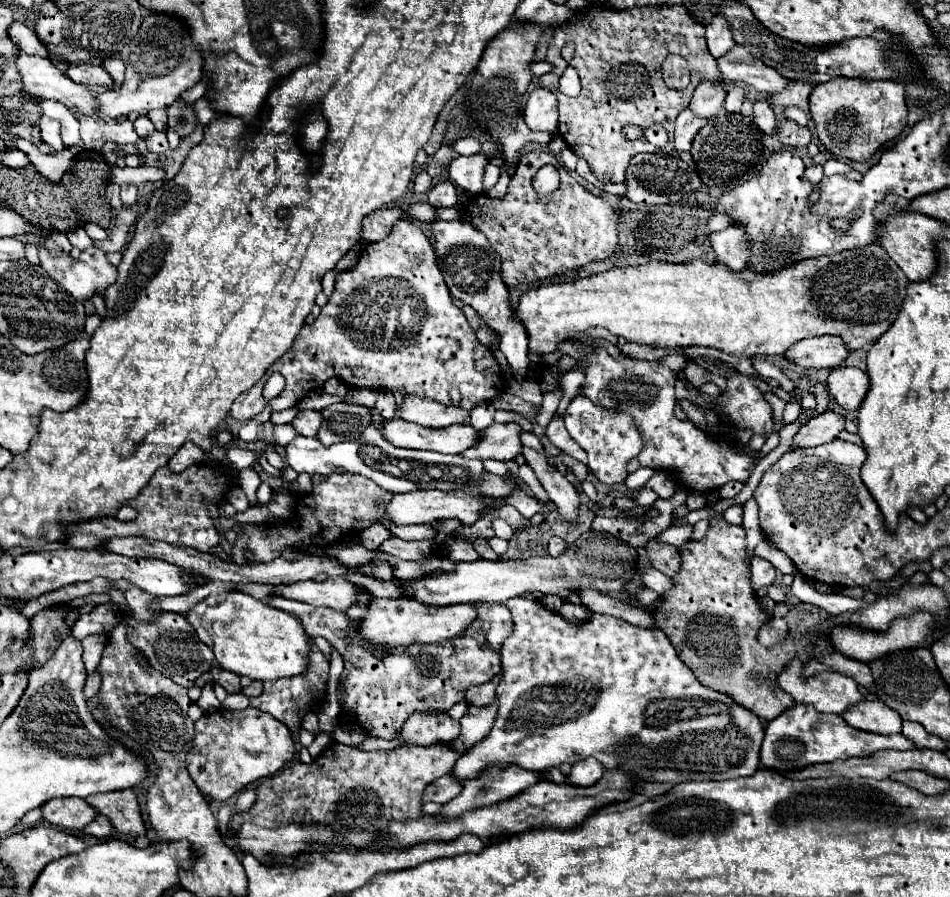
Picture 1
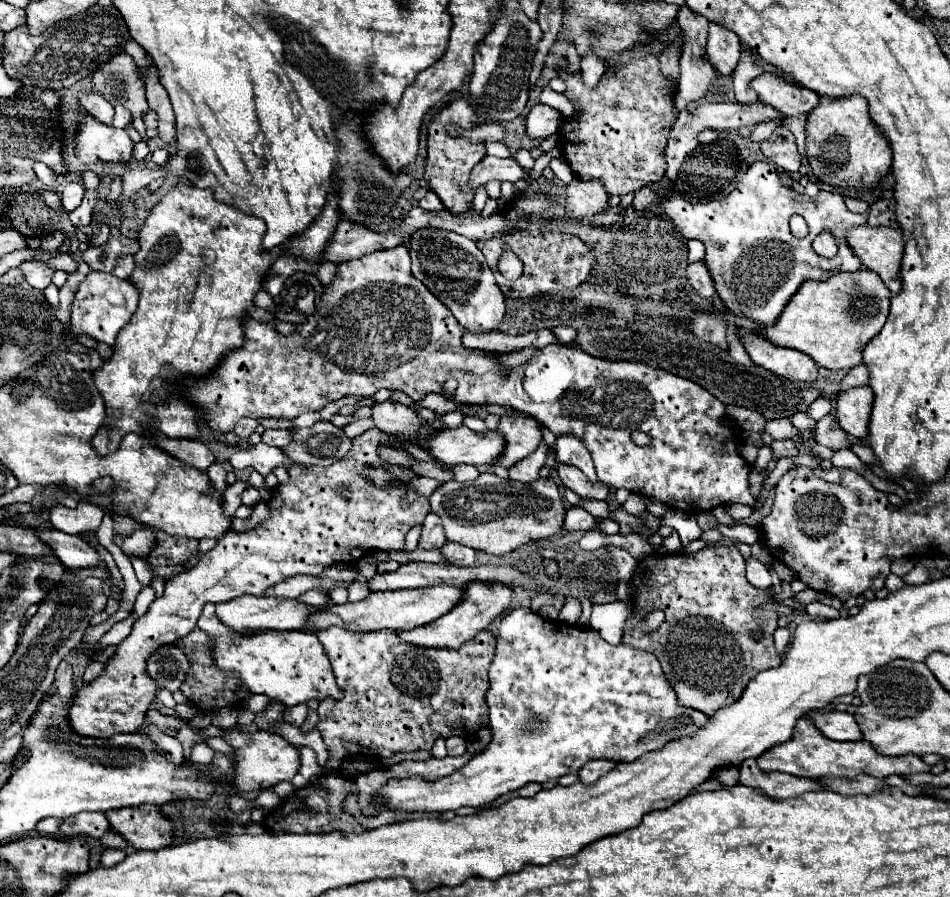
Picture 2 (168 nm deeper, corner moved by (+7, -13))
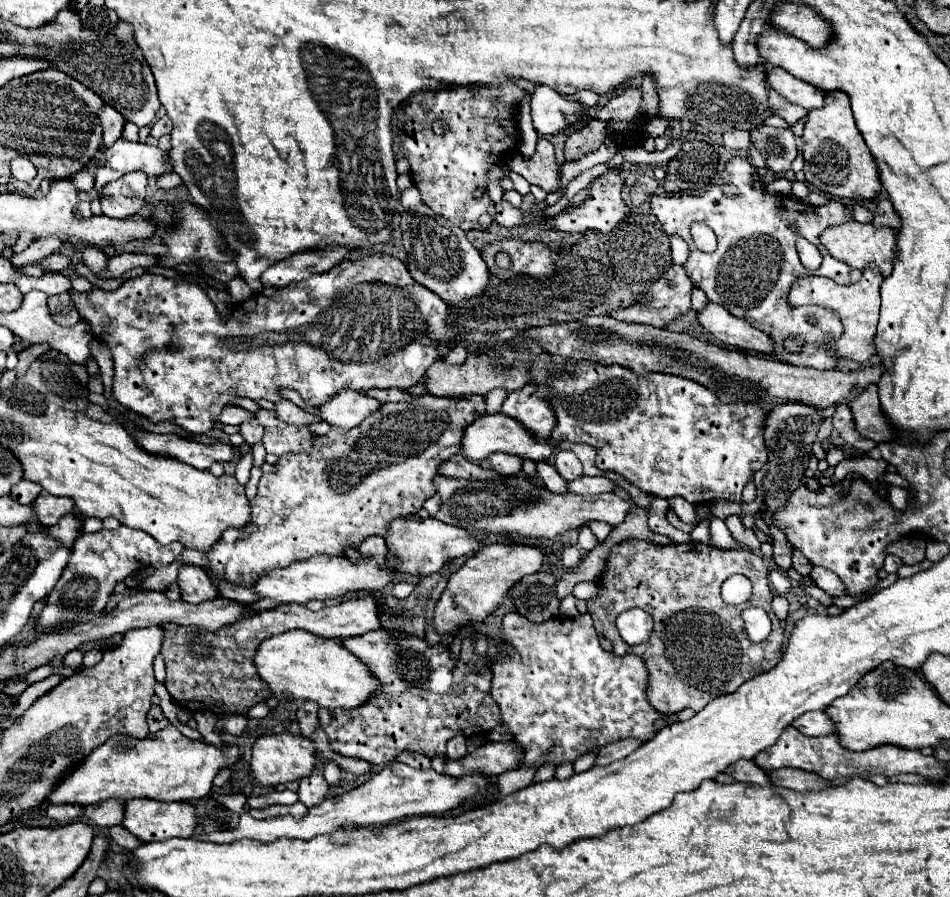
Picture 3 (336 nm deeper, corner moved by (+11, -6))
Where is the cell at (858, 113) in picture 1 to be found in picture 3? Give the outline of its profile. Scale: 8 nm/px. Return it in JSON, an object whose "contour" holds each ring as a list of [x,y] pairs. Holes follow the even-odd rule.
{"contour":[[[828,92],[824,108],[810,110],[802,136],[802,156],[806,182],[824,194],[836,198],[864,198],[872,200],[880,194],[882,184],[876,162],[854,124],[850,98],[844,92]]]}

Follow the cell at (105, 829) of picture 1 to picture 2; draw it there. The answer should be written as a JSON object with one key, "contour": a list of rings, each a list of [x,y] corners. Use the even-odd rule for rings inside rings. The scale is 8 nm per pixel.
{"contour":[[[106,831],[102,837],[100,837],[100,843],[104,845],[104,847],[112,847],[112,849],[122,849],[122,851],[126,851],[130,845],[118,835],[118,833],[114,833],[114,831]]]}

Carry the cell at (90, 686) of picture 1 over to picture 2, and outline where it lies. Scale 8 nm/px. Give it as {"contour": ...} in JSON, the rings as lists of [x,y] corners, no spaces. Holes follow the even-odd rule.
{"contour":[[[90,661],[90,665],[86,667],[86,673],[84,673],[84,683],[92,683],[96,677],[100,677],[104,673],[104,663],[100,661]]]}

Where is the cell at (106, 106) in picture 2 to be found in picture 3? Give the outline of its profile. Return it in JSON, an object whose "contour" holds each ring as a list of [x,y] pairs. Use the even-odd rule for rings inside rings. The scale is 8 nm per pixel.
{"contour":[[[104,106],[102,112],[100,112],[100,122],[102,122],[102,128],[104,128],[102,146],[108,148],[108,146],[112,146],[122,136],[126,118],[120,112],[116,112],[112,106]]]}

